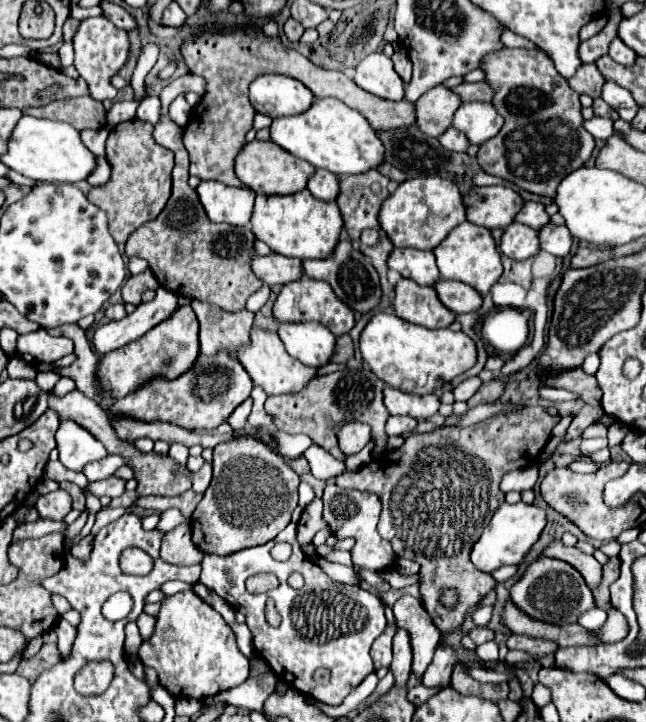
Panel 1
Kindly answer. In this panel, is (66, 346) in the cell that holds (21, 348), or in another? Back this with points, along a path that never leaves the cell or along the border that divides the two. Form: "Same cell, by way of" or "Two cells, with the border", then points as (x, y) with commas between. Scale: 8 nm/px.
Same cell, by way of (44, 347)

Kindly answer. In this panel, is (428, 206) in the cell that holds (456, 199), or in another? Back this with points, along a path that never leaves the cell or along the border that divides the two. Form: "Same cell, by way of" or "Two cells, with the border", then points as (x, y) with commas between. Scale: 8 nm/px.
Same cell, by way of (440, 199)

